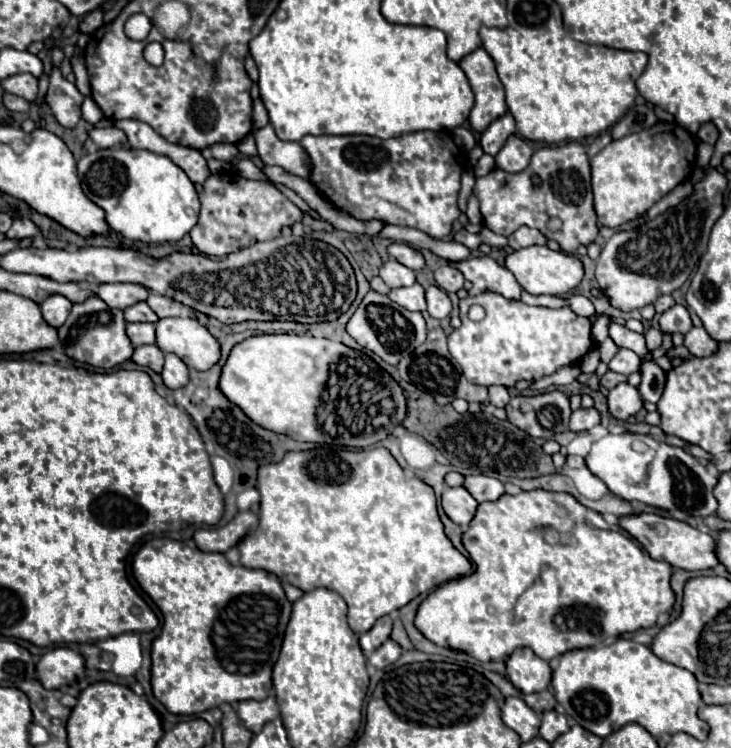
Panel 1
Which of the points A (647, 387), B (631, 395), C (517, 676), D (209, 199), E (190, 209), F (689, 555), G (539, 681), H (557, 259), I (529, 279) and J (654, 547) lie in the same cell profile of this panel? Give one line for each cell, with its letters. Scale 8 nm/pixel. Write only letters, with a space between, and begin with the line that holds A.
A
B
C G
D
E
F J
H I

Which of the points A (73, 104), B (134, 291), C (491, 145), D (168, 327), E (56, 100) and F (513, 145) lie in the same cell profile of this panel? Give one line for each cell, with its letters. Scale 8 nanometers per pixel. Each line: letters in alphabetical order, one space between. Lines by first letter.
A E
B
C
D
F

